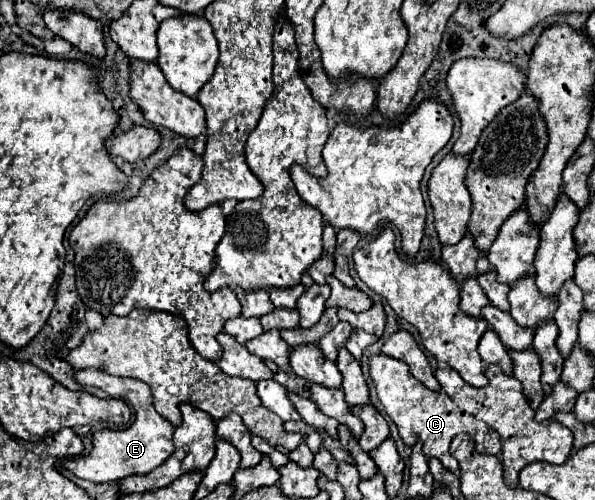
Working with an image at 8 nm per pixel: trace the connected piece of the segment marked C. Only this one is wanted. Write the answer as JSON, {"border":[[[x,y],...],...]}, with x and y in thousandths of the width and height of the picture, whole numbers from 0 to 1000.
{"border":[[[634,708],[634,712],[624,712],[620,748],[630,764],[634,792],[644,808],[647,824],[654,828],[654,836],[667,848],[677,884],[684,892],[697,892],[708,880],[718,892],[718,896],[711,896],[711,908],[718,916],[741,920],[741,928],[751,940],[758,940],[758,944],[771,940],[768,920],[755,908],[755,888],[768,868],[788,868],[792,876],[798,876],[798,892],[815,896],[815,908],[839,908],[842,904],[842,880],[829,856],[822,856],[815,844],[802,840],[798,832],[775,824],[748,784],[734,788],[734,784],[714,776],[687,744],[681,724],[664,720],[664,716],[650,716],[647,708]]]}

